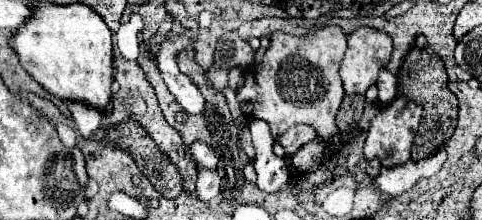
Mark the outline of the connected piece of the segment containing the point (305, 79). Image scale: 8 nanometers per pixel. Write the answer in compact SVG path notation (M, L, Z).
M329 25L313 35L297 37L289 33L273 33L263 61L243 71L243 87L237 89L237 103L245 117L263 119L275 139L279 139L291 125L305 123L317 129L319 139L331 139L339 129L335 127L335 113L343 99L343 85L339 65L347 49L347 37L341 27Z

